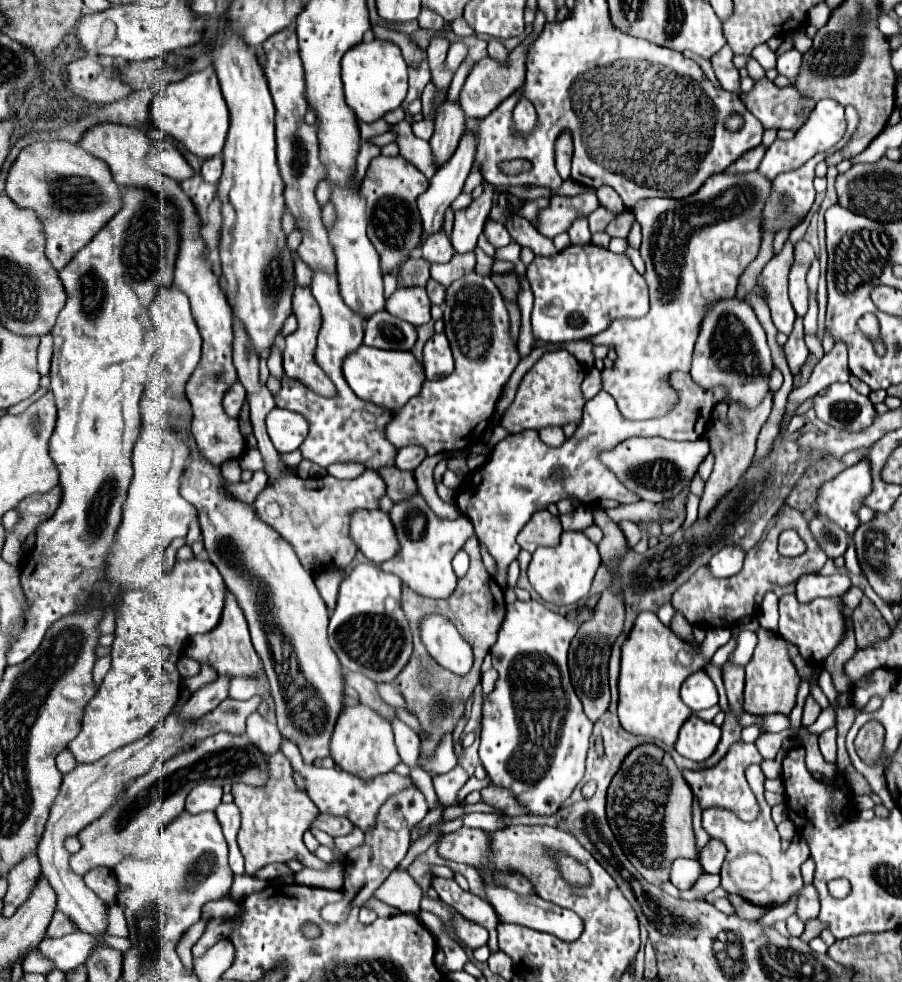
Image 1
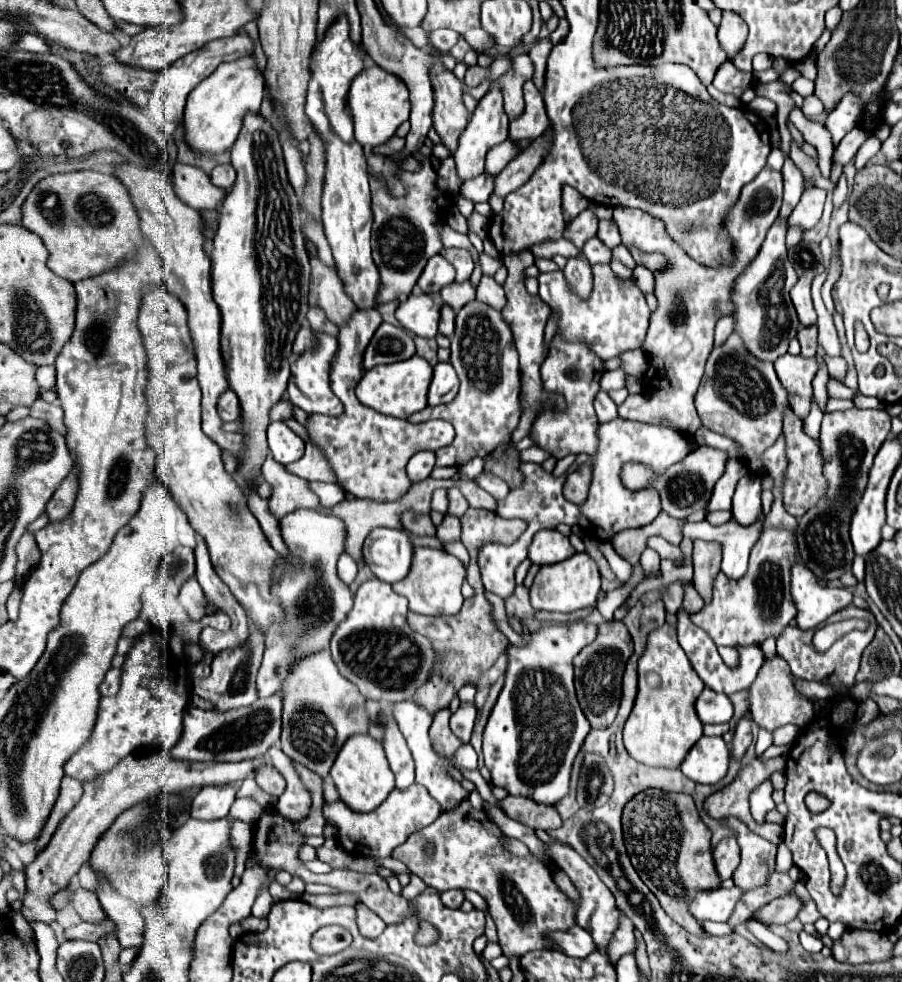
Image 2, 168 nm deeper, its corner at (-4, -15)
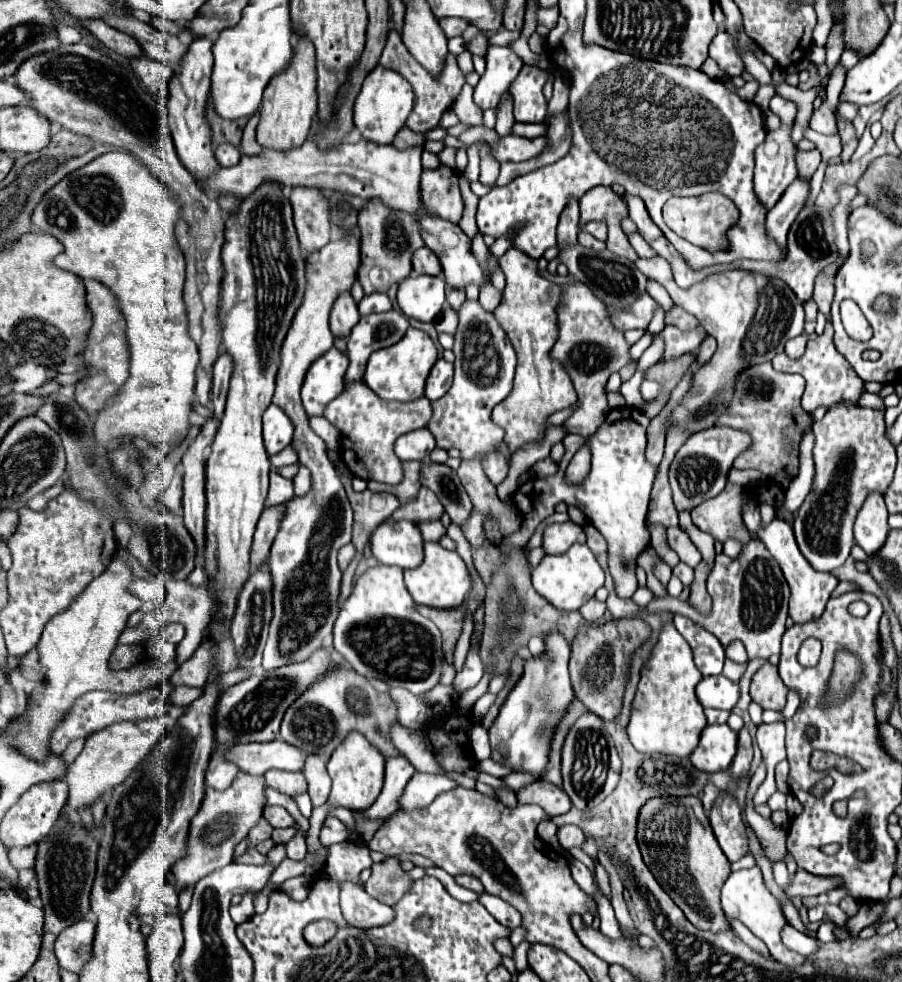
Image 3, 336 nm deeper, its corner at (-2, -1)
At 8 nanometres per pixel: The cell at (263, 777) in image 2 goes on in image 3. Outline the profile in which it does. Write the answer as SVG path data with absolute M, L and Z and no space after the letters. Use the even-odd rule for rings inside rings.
M271 769L265 773L265 781L269 787L285 793L285 795L299 795L303 791L307 791L307 781L305 777L297 771L297 773L291 773L291 771L279 771L279 769Z

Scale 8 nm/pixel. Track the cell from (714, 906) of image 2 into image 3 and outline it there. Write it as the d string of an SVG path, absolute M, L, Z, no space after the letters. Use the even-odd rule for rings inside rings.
M755 865L751 869L741 869L741 871L735 871L729 875L729 879L725 881L723 889L721 889L721 907L725 911L727 917L735 917L739 919L741 923L745 923L753 935L757 935L767 947L769 947L769 953L783 961L785 965L801 965L805 961L803 955L795 953L795 951L789 951L783 943L781 943L781 937L779 937L779 931L783 929L783 925L787 923L785 917L783 917L783 911L779 909L775 897L765 889L763 885L763 877L761 877L761 869Z

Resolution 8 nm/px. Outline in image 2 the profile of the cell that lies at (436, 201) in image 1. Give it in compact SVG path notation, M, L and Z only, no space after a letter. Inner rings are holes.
M493 83L493 87L485 93L485 97L479 101L477 109L469 117L469 123L467 123L467 127L461 133L461 139L459 139L459 147L453 153L461 181L467 181L467 179L481 175L483 169L485 169L485 155L487 155L489 147L505 141L507 137L509 137L509 119L503 111L503 93L501 93L499 83Z

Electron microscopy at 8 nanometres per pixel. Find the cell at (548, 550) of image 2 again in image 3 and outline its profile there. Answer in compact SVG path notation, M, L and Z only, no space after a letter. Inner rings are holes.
M573 521L547 525L543 531L543 549L549 555L559 555L573 543L585 543L585 533Z

